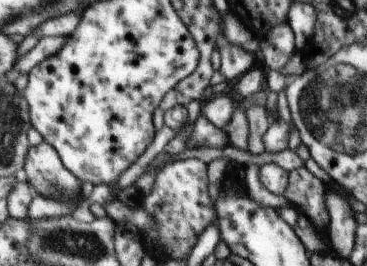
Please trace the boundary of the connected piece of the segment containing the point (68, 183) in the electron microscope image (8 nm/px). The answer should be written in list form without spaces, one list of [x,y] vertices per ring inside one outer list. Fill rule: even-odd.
[[[43,141],[30,146],[23,169],[33,192],[45,198],[76,207],[87,198],[85,183],[65,166],[53,144]]]

